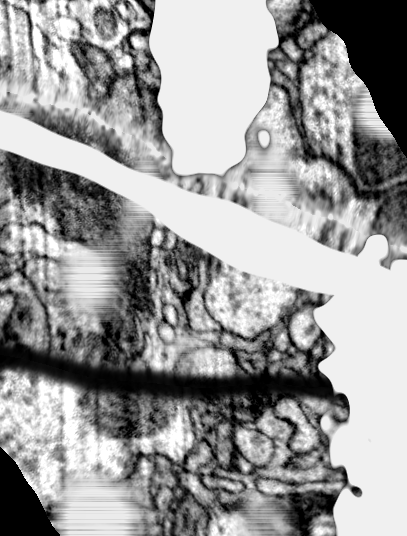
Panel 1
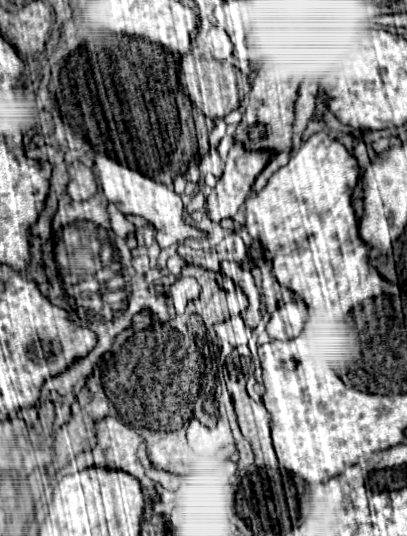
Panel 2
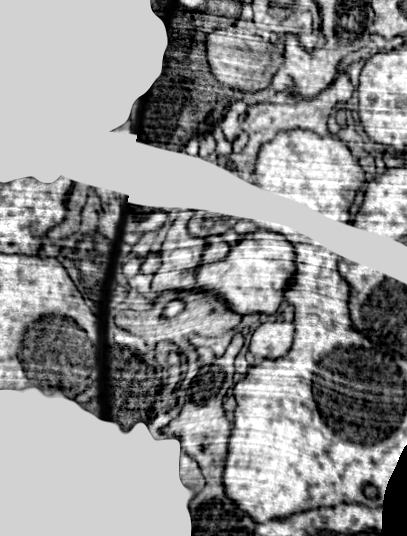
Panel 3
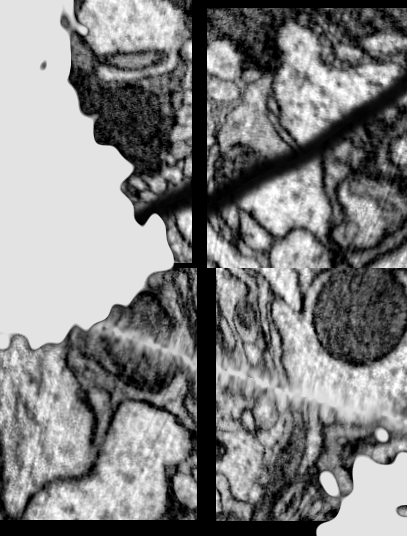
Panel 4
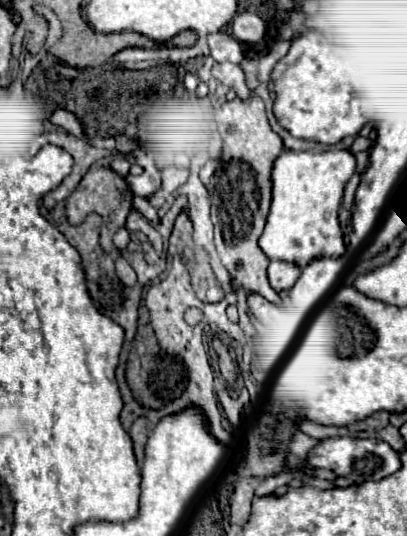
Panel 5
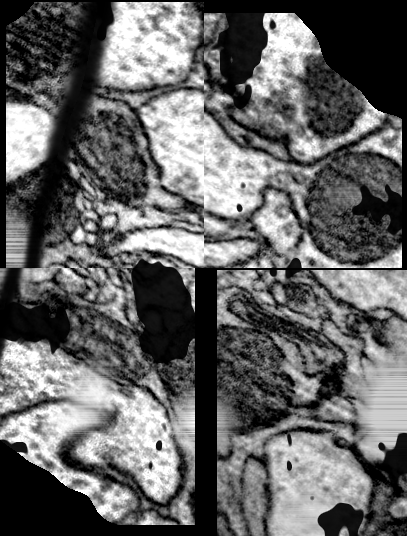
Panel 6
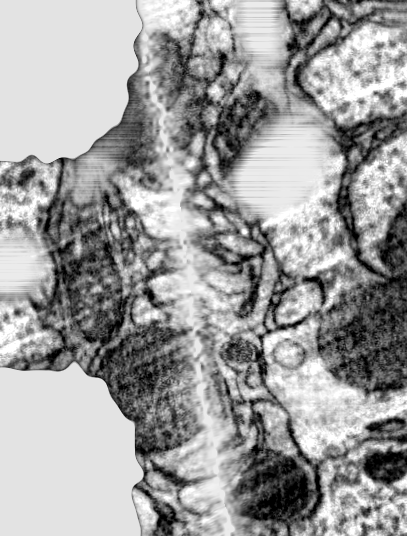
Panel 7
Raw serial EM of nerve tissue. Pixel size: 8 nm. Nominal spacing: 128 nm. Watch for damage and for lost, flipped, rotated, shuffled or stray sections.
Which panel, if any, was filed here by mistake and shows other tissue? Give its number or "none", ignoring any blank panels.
none

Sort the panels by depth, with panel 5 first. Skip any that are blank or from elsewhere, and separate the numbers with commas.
5, 4, 6, 7, 2, 3, 1

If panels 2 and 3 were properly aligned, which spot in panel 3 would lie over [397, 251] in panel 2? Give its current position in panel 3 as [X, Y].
[373, 297]

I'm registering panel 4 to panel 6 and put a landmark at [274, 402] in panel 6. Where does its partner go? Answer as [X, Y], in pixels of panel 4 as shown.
[158, 387]

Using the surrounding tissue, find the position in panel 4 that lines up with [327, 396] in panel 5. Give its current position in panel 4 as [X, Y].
[334, 390]

